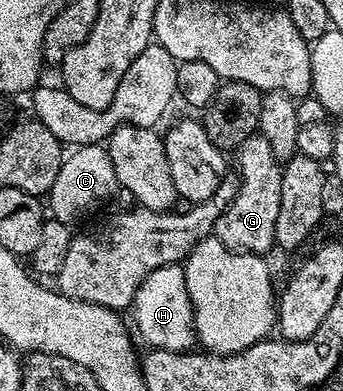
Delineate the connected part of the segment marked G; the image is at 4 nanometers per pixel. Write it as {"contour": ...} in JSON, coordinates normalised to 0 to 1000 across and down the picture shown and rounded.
{"contour":[[[746,340],[688,384],[694,473],[679,519],[647,545],[624,575],[624,604],[656,632],[700,647],[755,655],[802,627],[805,570],[819,535],[822,425],[784,361]]]}

